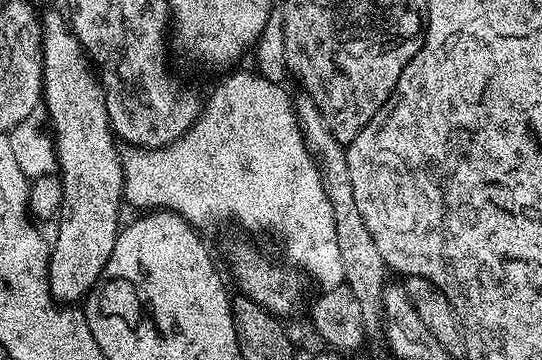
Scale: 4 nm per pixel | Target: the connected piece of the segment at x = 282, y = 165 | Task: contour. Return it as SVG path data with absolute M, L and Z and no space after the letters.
M255 70L236 71L233 75L228 75L212 91L212 96L206 99L203 104L200 118L196 124L187 131L180 139L175 139L169 147L128 147L120 156L122 173L124 174L124 198L123 202L136 209L163 209L166 211L176 211L182 218L191 223L197 229L212 227L219 219L236 219L240 227L245 227L248 231L277 231L285 239L284 251L288 254L287 262L295 265L301 272L305 271L314 282L317 288L327 289L330 287L344 286L344 270L342 269L342 252L338 249L338 233L334 227L334 209L326 197L324 182L320 177L320 166L316 164L315 157L308 152L308 146L304 143L304 135L300 131L300 126L296 120L296 109L293 96L284 92L285 88L279 83L266 81Z

